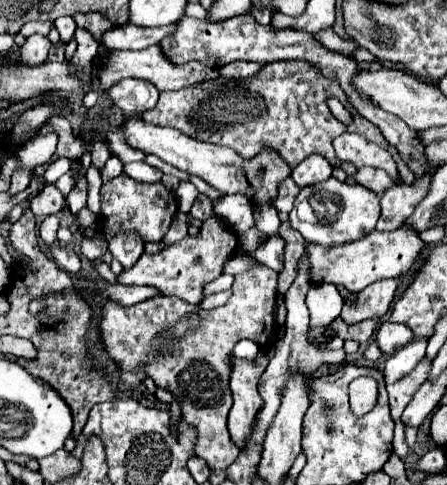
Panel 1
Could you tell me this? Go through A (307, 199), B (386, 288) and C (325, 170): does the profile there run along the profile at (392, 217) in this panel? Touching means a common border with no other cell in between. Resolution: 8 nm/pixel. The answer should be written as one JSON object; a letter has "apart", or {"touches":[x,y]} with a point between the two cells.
{"A":{"touches":[380,212]},"B":"apart","C":"apart"}

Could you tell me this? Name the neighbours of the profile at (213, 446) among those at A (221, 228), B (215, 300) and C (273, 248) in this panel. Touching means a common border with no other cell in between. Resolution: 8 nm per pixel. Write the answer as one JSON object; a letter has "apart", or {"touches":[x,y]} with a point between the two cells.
{"A":{"touches":[179,298]},"B":{"touches":[216,306]},"C":{"touches":[266,266]}}

